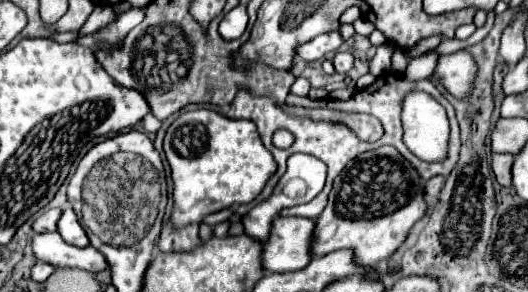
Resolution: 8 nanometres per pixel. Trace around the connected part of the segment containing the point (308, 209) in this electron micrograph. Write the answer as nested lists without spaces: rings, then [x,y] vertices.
[[[326,180],[324,190],[322,190],[312,202],[308,202],[308,204],[300,204],[294,206],[294,208],[286,208],[286,210],[280,212],[280,216],[302,216],[302,218],[312,218],[312,220],[316,220],[316,218],[322,214],[322,208],[326,206],[330,188],[332,188],[332,182]]]

